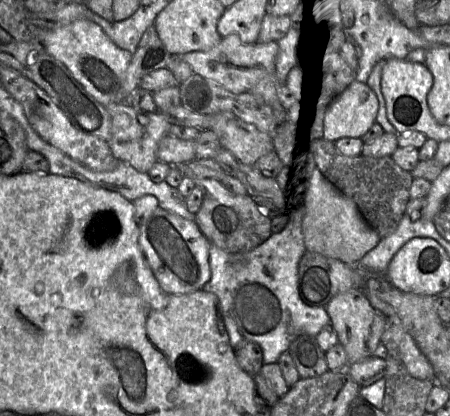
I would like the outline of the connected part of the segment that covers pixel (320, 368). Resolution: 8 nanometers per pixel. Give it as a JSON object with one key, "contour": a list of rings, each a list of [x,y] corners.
{"contour":[[[300,335],[292,341],[288,352],[294,362],[300,378],[320,376],[329,370],[316,336]]]}

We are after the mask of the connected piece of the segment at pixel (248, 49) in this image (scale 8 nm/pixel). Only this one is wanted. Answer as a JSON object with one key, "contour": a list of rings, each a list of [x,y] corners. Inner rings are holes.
{"contour":[[[232,34],[205,51],[193,51],[178,55],[192,69],[193,73],[219,83],[226,90],[238,94],[249,91],[265,75],[275,72],[275,59],[278,44],[275,41],[266,43],[246,43],[238,35]]]}

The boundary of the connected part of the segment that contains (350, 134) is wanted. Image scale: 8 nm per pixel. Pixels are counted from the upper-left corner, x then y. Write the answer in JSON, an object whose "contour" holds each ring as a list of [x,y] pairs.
{"contour":[[[356,79],[338,96],[329,108],[325,119],[325,139],[333,142],[338,152],[347,157],[361,154],[364,142],[361,137],[376,122],[379,103],[374,91]]]}

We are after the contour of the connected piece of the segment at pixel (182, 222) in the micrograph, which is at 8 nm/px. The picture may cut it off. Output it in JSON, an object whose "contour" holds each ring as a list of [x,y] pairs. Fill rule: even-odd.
{"contour":[[[157,209],[139,224],[139,245],[161,289],[168,294],[188,294],[203,289],[210,280],[209,241],[193,220]]]}

